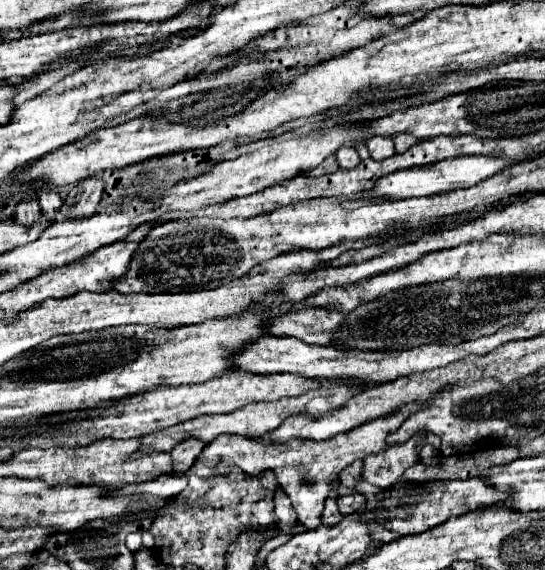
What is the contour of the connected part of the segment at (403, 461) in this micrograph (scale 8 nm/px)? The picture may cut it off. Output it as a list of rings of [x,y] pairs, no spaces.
[[[416,434],[406,444],[390,446],[378,454],[370,454],[364,460],[364,474],[362,478],[378,488],[392,486],[404,470],[414,466],[418,462],[418,450],[416,442],[422,438],[422,434]]]

